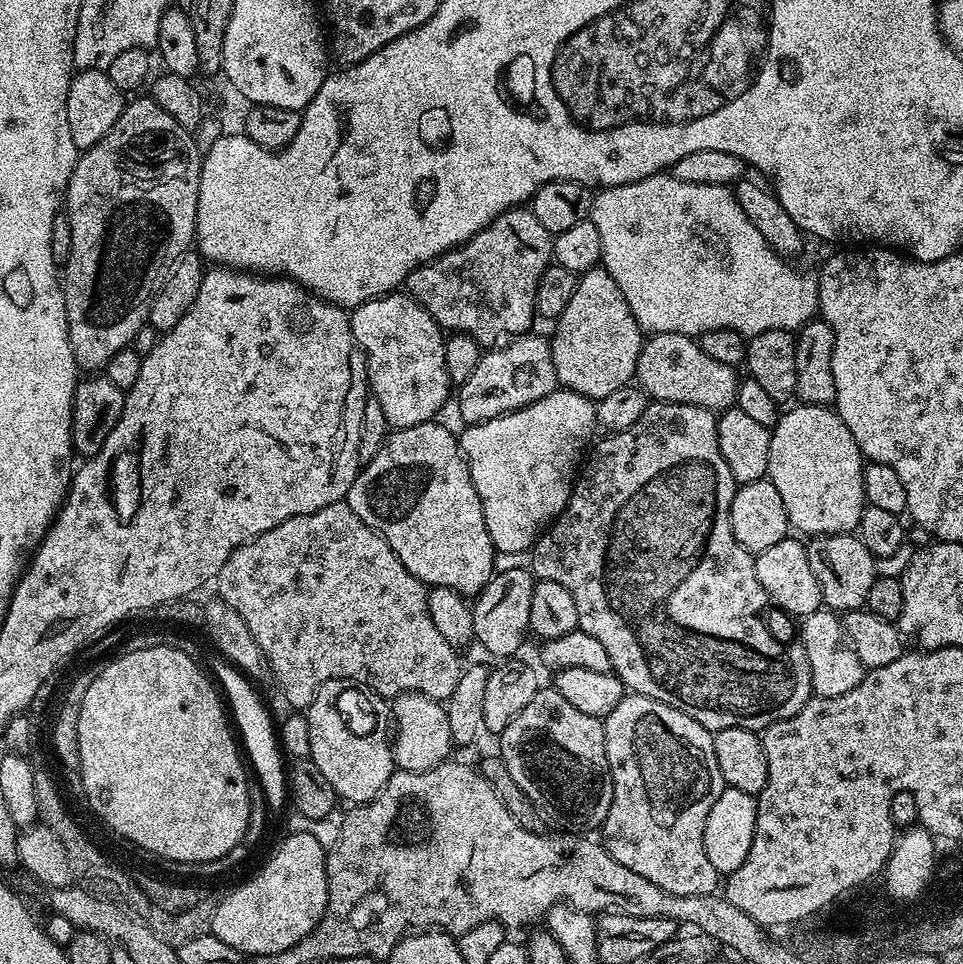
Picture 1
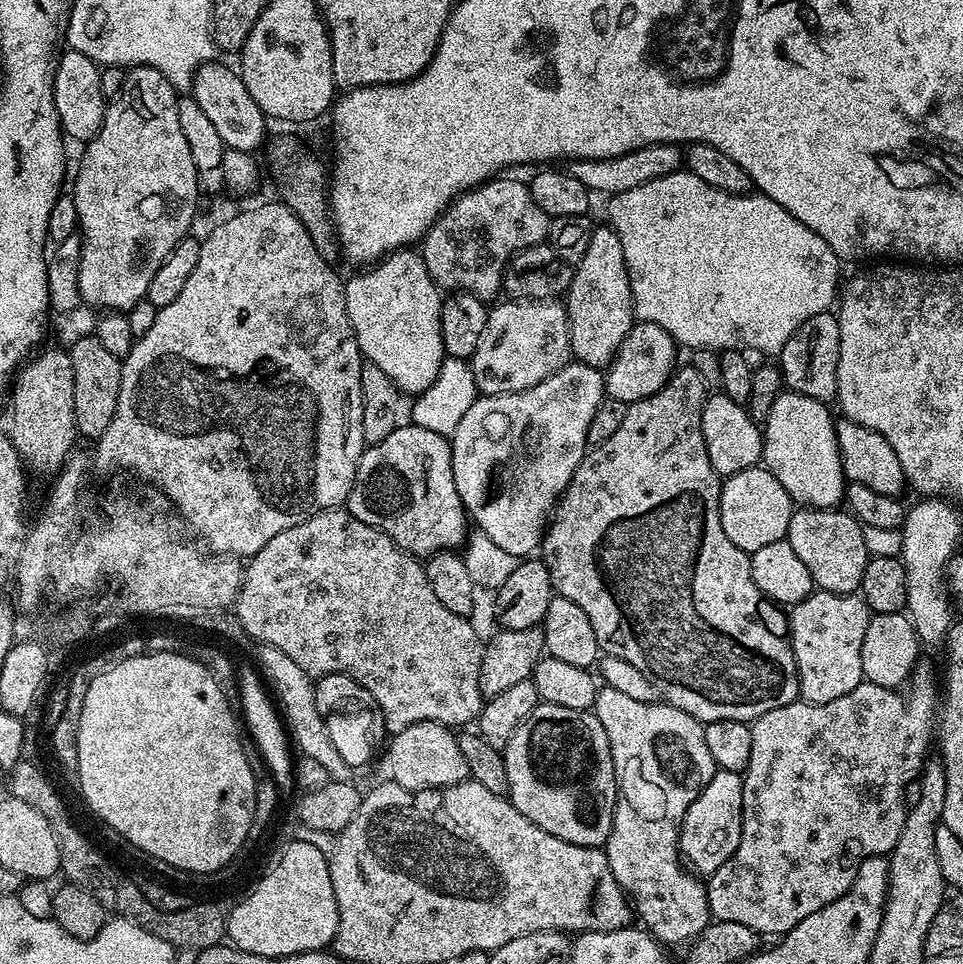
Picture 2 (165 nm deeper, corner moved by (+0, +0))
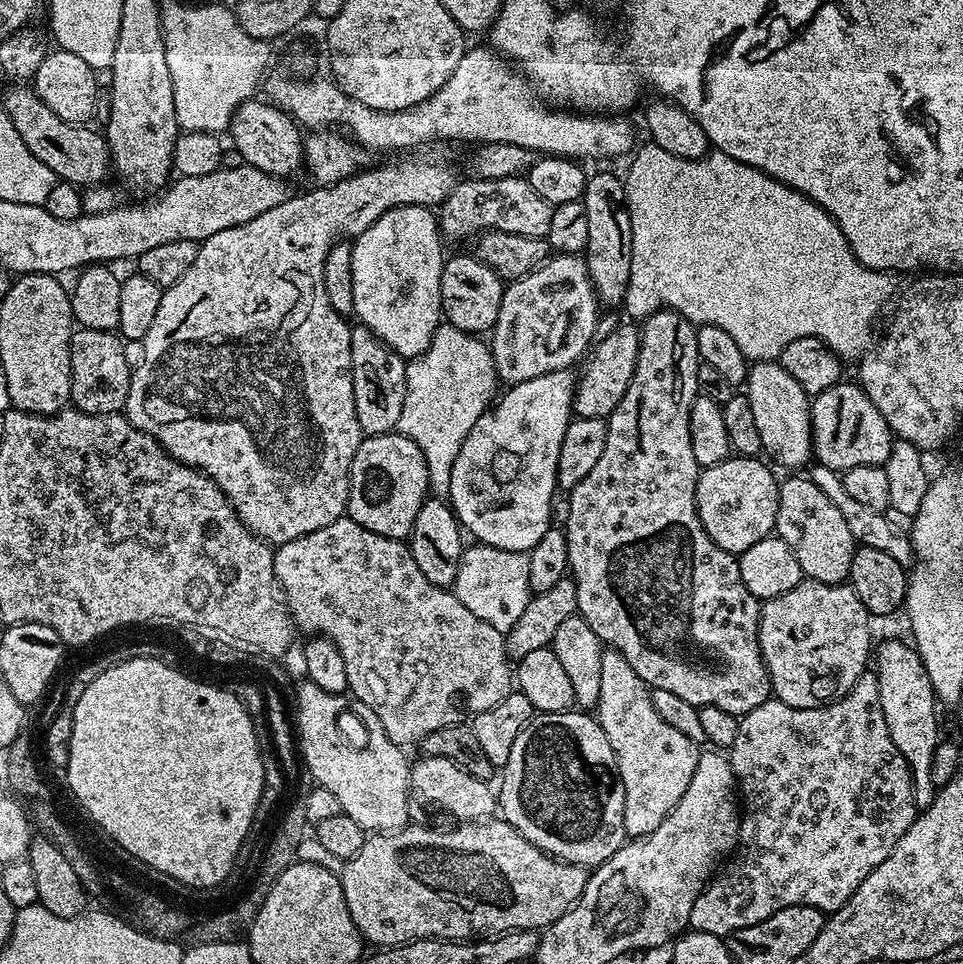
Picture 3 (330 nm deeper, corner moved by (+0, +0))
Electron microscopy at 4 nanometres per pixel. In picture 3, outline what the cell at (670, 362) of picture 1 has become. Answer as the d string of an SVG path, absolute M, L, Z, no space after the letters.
M620 324L613 332L608 332L595 341L588 365L584 373L579 373L576 382L576 395L572 398L572 406L576 416L586 418L607 418L622 402L622 394L630 386L630 378L634 374L634 366L638 362L640 349L640 328L632 324Z

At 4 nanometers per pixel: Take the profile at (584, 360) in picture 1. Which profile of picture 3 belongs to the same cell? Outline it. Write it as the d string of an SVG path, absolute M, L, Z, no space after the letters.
M592 172L582 197L586 206L587 237L586 263L596 289L596 298L601 305L623 305L624 295L630 282L630 254L632 235L630 234L630 214L624 197L624 181L612 172Z

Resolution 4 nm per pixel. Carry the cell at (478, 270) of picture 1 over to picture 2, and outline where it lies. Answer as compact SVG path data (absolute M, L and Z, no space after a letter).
M493 178L480 187L471 188L469 192L456 197L424 235L422 255L426 262L426 270L437 288L447 290L449 293L469 292L479 300L491 301L491 296L501 295L504 269L508 267L508 261L522 249L547 241L550 217L544 213L542 206L538 206L538 202L534 202L527 183L523 179L521 181L500 179L504 178Z

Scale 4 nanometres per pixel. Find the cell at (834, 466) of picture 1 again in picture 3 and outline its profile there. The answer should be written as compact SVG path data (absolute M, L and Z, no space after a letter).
M762 360L748 369L746 395L750 411L754 413L754 423L758 425L758 435L762 438L763 455L773 456L784 468L792 468L788 470L803 469L800 467L813 459L812 405L808 393L786 374L781 364Z

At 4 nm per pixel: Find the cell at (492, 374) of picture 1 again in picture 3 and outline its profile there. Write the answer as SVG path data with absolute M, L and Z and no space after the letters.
M553 255L540 268L535 268L530 274L511 281L505 287L502 306L498 310L498 322L490 333L490 347L497 377L503 383L505 380L505 385L511 386L518 382L526 382L530 378L538 378L542 374L550 374L554 370L571 369L572 363L580 355L583 357L597 339L596 323L600 320L600 311L602 308L597 301L596 289L592 286L583 255Z

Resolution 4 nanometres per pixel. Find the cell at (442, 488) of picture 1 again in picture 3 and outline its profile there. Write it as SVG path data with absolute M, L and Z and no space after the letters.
M400 431L381 436L364 436L354 454L348 486L347 515L366 530L386 538L407 541L412 534L414 518L429 499L428 470L422 450Z

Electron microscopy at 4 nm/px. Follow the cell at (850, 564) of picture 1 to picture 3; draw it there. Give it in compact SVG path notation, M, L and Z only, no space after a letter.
M792 474L789 475L792 476L789 480L781 479L779 481L780 493L778 494L775 535L780 536L782 542L786 542L786 546L790 546L790 550L794 550L794 558L798 558L798 566L802 566L807 579L827 584L845 583L850 574L850 562L858 547L854 534L850 534L850 530L846 526L846 518L842 518L838 506L834 506L834 502L830 502L830 498L826 498L826 494L822 494L822 490L818 490L816 483L807 475L800 475L804 474Z

